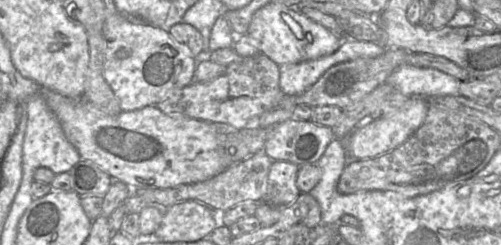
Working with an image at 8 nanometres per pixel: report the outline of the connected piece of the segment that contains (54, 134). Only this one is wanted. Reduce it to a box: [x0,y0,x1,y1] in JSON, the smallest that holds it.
[22,96,81,183]

